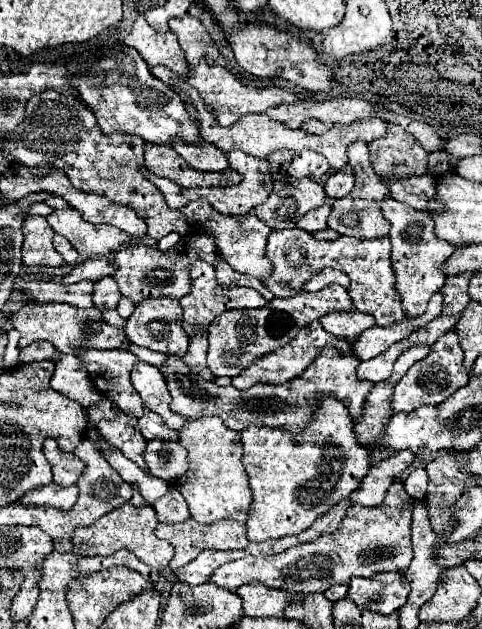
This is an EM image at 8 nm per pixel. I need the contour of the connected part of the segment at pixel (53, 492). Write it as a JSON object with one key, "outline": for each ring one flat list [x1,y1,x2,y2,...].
{"outline":[[50,483,42,489,32,489,30,493,26,493,22,497,22,505,30,505,30,507,38,507,38,505,48,505,60,511,70,511,74,507,78,499,78,485,70,485,70,487,60,487,56,483]]}

